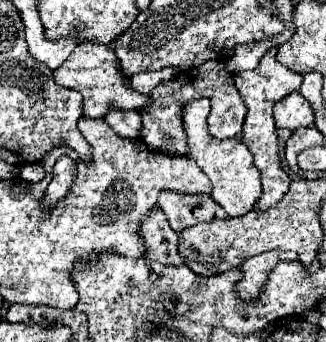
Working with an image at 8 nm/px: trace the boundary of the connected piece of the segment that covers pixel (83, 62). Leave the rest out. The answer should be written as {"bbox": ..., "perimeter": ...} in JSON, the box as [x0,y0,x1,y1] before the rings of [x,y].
{"bbox":[54,40,152,118],"perimeter":[[[92,40],[80,42],[72,50],[68,60],[54,70],[54,78],[58,84],[74,88],[84,96],[84,108],[82,108],[84,118],[102,118],[104,110],[108,110],[108,102],[112,102],[112,106],[120,106],[122,110],[142,110],[152,102],[150,96],[140,94],[130,86],[130,78],[122,74],[114,48],[116,48],[114,42],[110,44],[100,44]]]}

